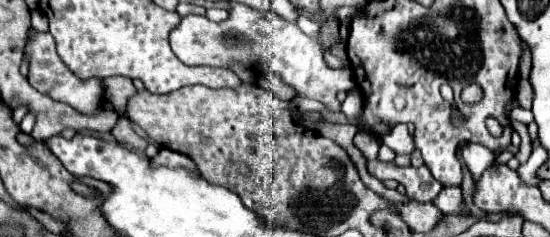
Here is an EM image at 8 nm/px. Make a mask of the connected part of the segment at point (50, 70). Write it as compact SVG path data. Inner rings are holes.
M30 27L28 31L28 39L26 39L26 47L24 47L24 55L28 55L28 81L34 89L38 89L42 95L48 95L56 101L68 103L70 107L74 107L76 111L84 113L84 115L92 115L96 111L102 109L104 105L104 95L100 93L100 77L90 77L90 79L78 79L68 65L64 65L64 61L60 61L58 53L56 53L56 43L54 37L48 31L38 31L34 27Z

